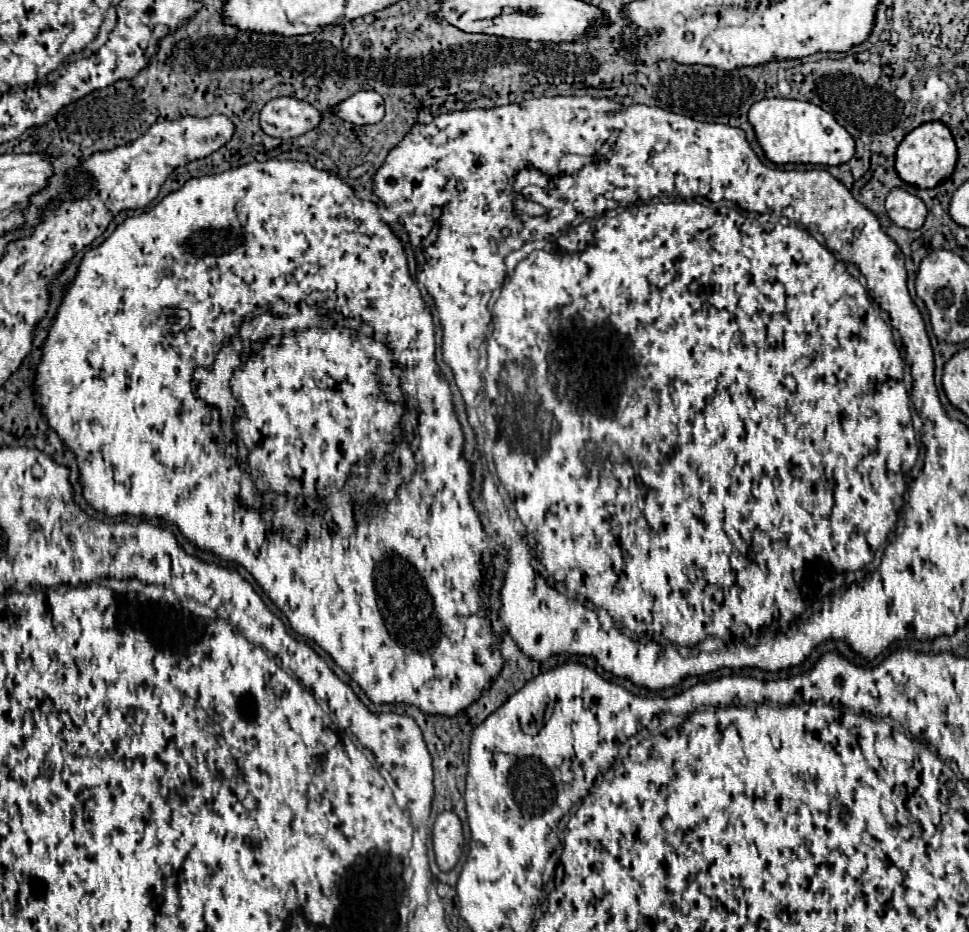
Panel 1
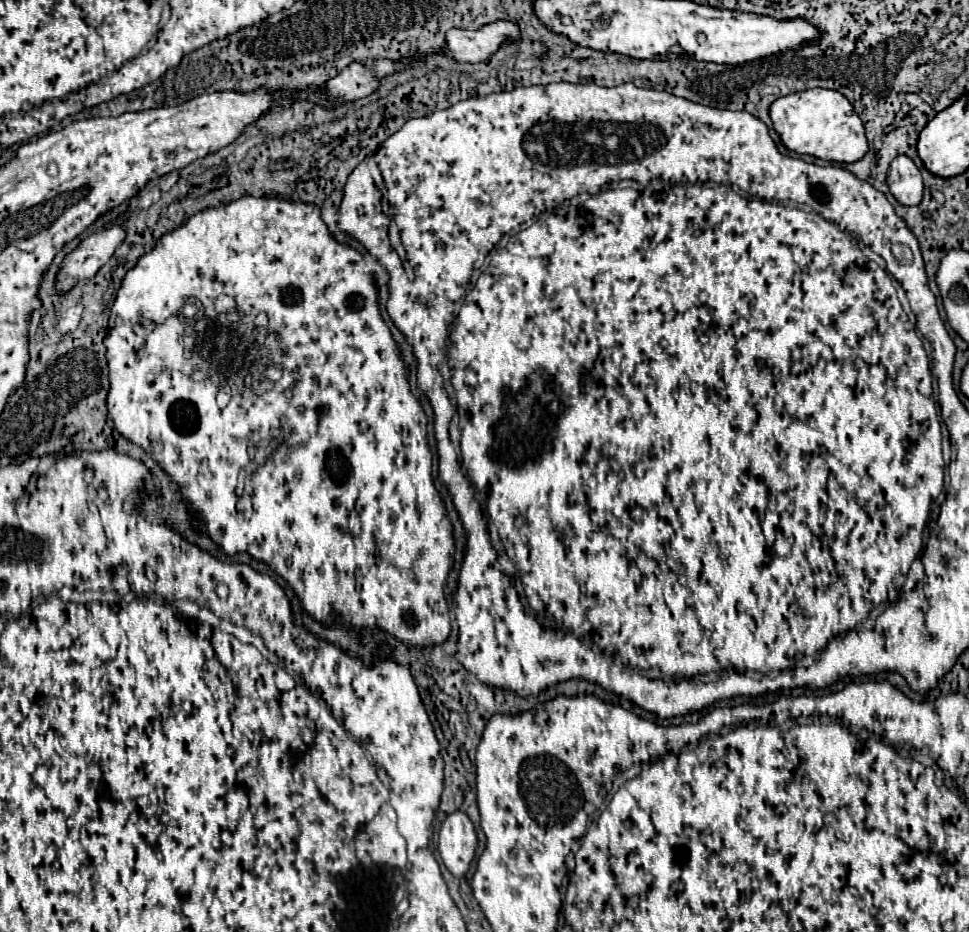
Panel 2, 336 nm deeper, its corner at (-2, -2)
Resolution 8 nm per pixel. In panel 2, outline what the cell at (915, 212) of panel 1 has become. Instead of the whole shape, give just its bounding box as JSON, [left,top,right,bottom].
[886,156,924,206]

